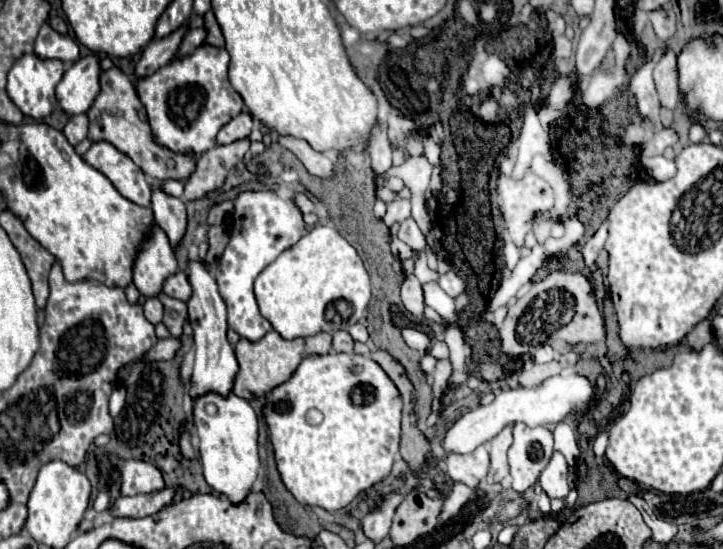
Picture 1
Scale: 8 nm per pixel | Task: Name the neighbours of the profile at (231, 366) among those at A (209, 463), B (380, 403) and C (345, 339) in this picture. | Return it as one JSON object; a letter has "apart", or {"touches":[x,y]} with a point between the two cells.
{"A":{"touches":[213,392]},"B":"apart","C":"apart"}

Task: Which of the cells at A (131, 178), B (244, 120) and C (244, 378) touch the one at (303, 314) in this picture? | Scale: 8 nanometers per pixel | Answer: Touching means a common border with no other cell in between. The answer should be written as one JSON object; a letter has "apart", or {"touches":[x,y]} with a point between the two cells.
{"A":"apart","B":"apart","C":{"touches":[299,337]}}

